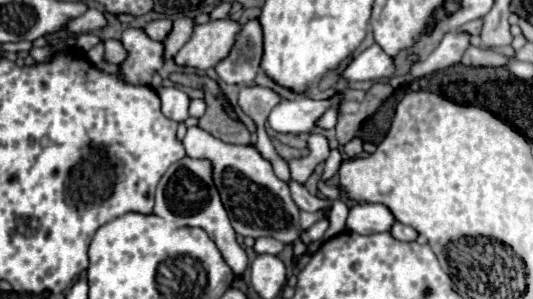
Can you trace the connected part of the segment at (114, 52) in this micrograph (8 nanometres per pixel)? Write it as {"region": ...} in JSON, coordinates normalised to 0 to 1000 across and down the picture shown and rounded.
{"region":[[[199,134],[195,140],[195,201],[206,214],[225,214],[233,201],[236,174],[233,154],[221,134]]]}

